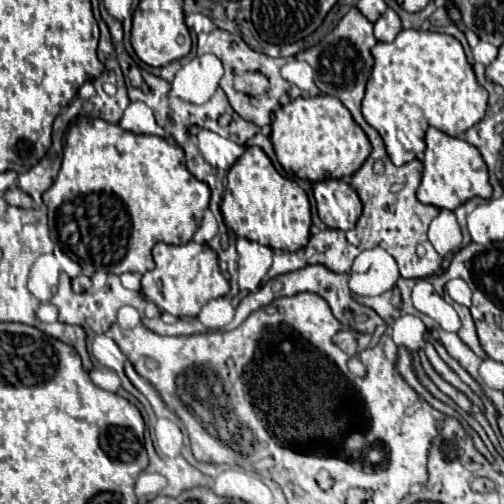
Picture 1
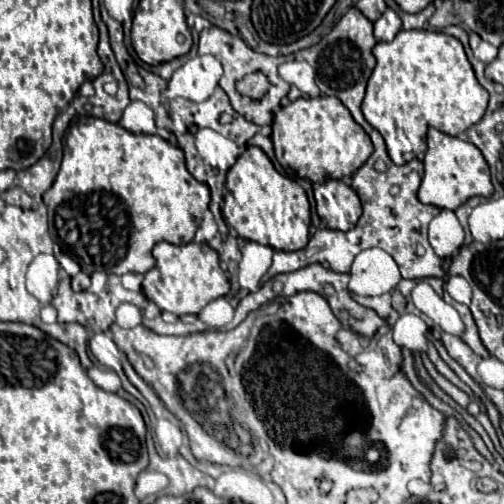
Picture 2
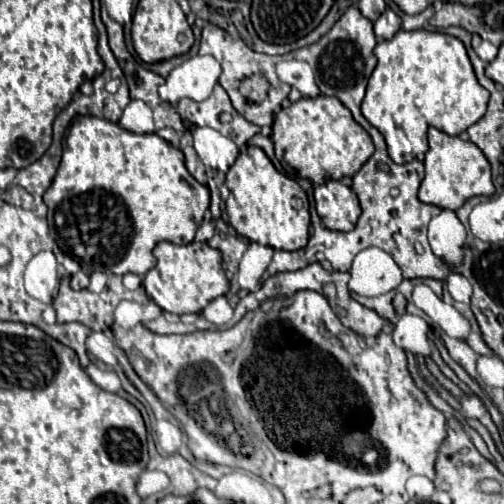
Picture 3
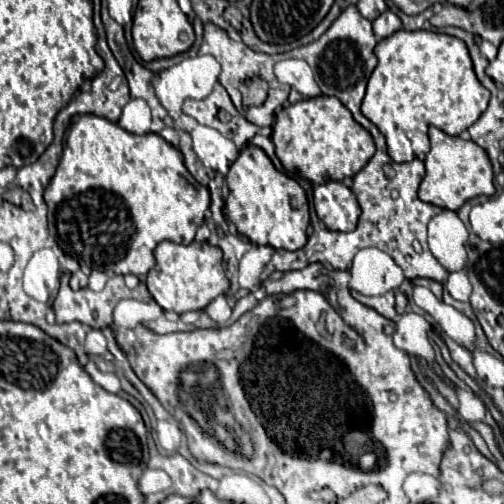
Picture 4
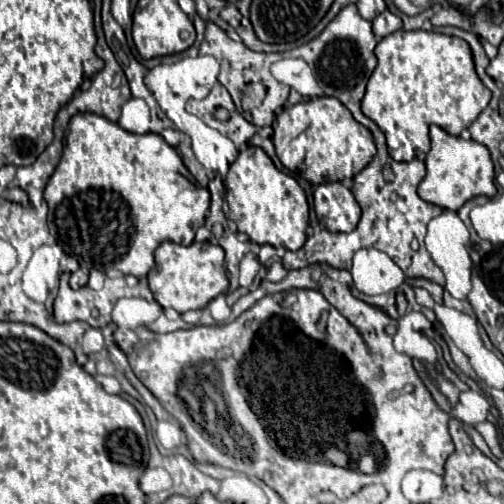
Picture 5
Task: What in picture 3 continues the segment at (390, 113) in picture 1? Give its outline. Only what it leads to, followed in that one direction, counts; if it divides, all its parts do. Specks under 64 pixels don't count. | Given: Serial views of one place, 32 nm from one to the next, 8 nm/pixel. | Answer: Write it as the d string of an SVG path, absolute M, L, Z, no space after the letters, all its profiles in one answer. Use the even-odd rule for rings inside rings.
M398 30L392 40L378 42L374 54L378 64L368 80L362 114L380 130L396 164L424 156L428 126L436 124L438 130L458 136L484 116L490 94L478 84L458 38L430 30Z

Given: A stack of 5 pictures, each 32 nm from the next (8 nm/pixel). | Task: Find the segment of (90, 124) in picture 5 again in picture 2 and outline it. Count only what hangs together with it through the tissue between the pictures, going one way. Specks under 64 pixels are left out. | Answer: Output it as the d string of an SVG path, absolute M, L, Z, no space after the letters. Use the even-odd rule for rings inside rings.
M78 116L74 118L74 122L70 124L70 130L68 130L68 136L66 136L66 148L64 148L64 158L62 158L62 166L60 166L60 172L54 180L54 184L44 192L44 204L48 206L48 224L50 224L50 236L52 240L60 246L60 250L64 254L68 254L70 258L76 258L82 266L82 272L86 272L88 276L96 270L100 272L106 272L106 274L126 274L126 272L138 272L138 274L144 274L148 270L154 268L154 258L152 258L152 248L156 242L170 242L170 244L188 244L194 234L196 234L196 228L200 226L202 222L202 214L204 210L208 208L210 204L210 188L202 182L198 182L188 170L186 170L186 162L184 162L184 152L166 142L164 138L160 136L150 136L150 134L134 134L134 132L128 132L124 130L122 126L118 124L112 124L108 120L102 120L102 118L94 118L94 116Z

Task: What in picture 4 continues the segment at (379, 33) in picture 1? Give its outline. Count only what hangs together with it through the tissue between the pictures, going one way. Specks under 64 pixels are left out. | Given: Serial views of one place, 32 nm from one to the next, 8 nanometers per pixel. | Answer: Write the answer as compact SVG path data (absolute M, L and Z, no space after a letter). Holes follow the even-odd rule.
M386 10L382 12L376 20L374 20L374 34L378 40L384 40L388 36L392 36L394 32L398 32L402 28L402 22L400 18L392 12L392 10Z

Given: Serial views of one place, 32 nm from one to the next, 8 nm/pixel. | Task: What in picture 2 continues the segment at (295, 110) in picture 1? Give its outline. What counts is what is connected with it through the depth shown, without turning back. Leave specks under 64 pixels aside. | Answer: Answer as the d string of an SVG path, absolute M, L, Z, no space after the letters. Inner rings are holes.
M336 96L298 98L280 108L272 122L276 160L292 178L306 178L310 182L324 182L328 178L352 176L372 154L368 134L354 122L348 108Z

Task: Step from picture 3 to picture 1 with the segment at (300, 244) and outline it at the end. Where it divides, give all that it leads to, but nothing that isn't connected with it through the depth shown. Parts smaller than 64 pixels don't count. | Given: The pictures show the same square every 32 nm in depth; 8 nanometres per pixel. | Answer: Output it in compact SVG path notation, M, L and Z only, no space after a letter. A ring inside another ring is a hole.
M250 146L227 176L220 206L224 222L240 238L248 238L272 250L300 250L310 238L310 202L306 192L292 180L282 178L260 148Z

